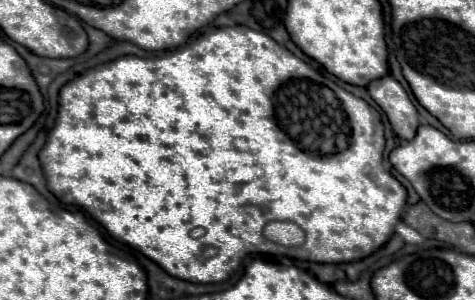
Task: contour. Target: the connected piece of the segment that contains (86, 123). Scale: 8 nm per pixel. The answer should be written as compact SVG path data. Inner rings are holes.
M224 26L202 34L200 38L194 38L182 48L182 52L178 48L154 58L122 56L64 84L60 90L56 126L50 130L46 146L40 150L38 156L42 162L42 170L46 174L48 190L54 192L54 196L60 202L82 206L96 222L100 222L108 230L112 238L140 250L144 256L160 264L170 276L192 283L200 282L193 284L215 284L230 279L235 284L236 273L241 273L241 277L244 274L244 258L256 254L288 256L294 260L332 264L362 260L378 248L382 248L394 234L394 224L398 224L408 198L406 188L382 166L384 142L386 140L382 118L378 110L372 108L368 102L340 88L328 76L316 72L310 64L296 58L288 48L280 46L268 34L252 30L248 26ZM272 220L288 220L298 224L306 232L304 246L286 248L282 244L268 242L262 230ZM194 228L202 228L204 236L194 238L190 234Z

